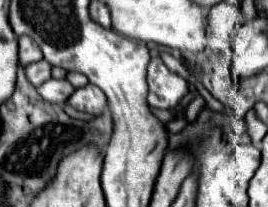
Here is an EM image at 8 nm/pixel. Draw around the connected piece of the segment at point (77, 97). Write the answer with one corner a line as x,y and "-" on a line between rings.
88,83
86,87
76,89
76,91
70,95
68,103
70,103
74,109
84,111
84,113
90,113
90,115
94,115
94,117
100,117
100,115
104,113
104,109
106,109
106,99
104,99
102,89
96,87
96,85
92,85
92,83

